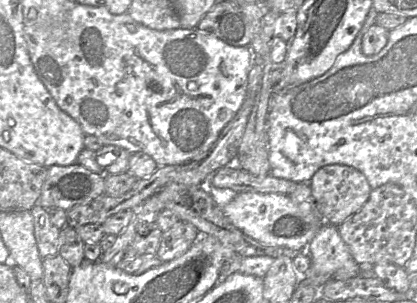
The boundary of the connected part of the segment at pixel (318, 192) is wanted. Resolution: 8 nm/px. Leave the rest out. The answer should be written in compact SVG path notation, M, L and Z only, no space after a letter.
M341 164L326 165L318 169L309 186L319 215L325 223L338 226L359 211L367 202L371 187L359 170Z

